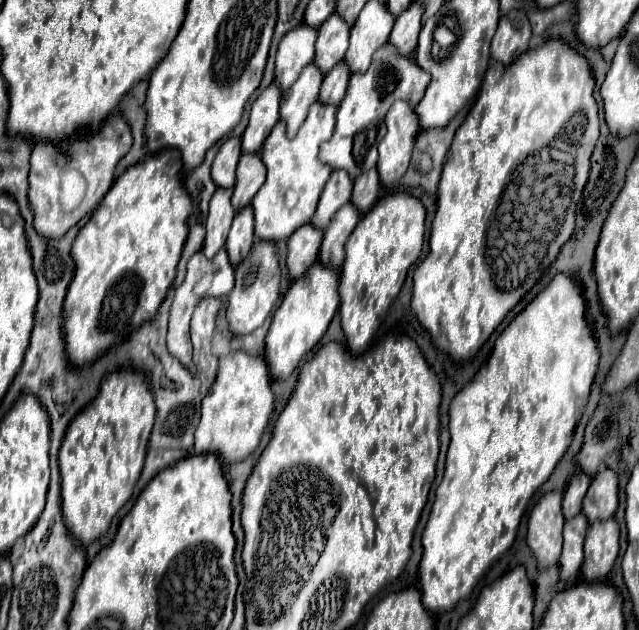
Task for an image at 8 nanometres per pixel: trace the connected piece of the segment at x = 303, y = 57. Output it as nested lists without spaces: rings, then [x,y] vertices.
[[[301,24],[283,36],[275,60],[275,82],[281,90],[289,90],[299,78],[301,70],[313,62],[315,40],[317,30],[307,24]]]

